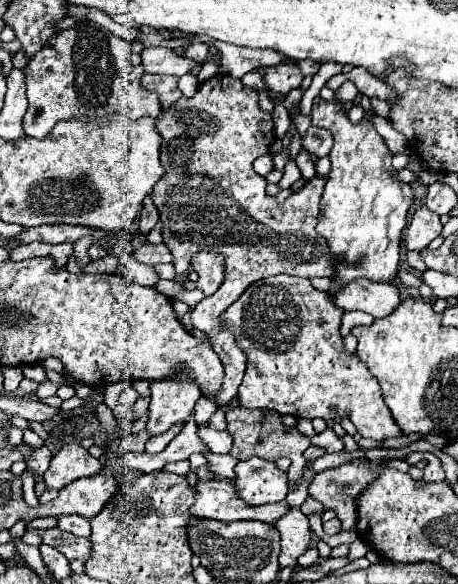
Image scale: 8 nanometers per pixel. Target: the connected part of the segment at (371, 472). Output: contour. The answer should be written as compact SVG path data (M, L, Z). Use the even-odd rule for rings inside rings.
M391 456L367 464L345 464L325 470L311 482L309 496L319 500L327 510L335 510L343 530L355 530L357 512L353 512L353 498L377 480L377 468L387 460L391 460Z

